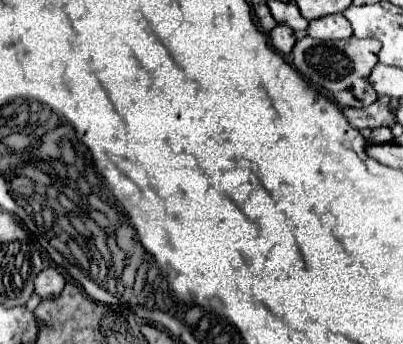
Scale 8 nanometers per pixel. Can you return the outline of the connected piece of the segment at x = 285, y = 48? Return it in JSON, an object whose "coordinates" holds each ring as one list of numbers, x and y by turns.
{"coordinates":[[277,24,277,26,269,32,269,36,271,36,271,44,273,44,275,50,279,50,281,54,289,54,291,48,295,46,295,32,293,32,289,26,285,26,285,24]]}

